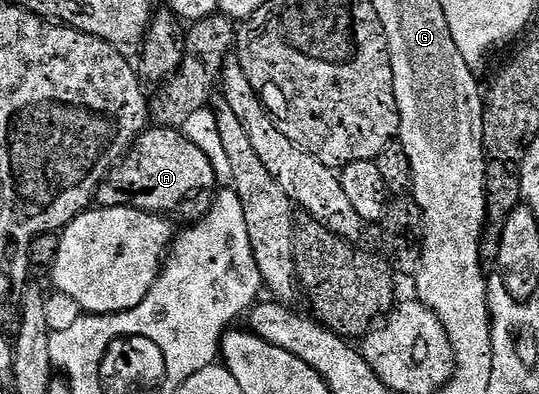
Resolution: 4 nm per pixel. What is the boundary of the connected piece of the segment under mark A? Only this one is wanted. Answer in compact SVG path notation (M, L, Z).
M151 126L135 137L127 155L103 179L94 203L101 208L136 208L172 221L196 222L210 210L217 193L213 166L178 128Z

